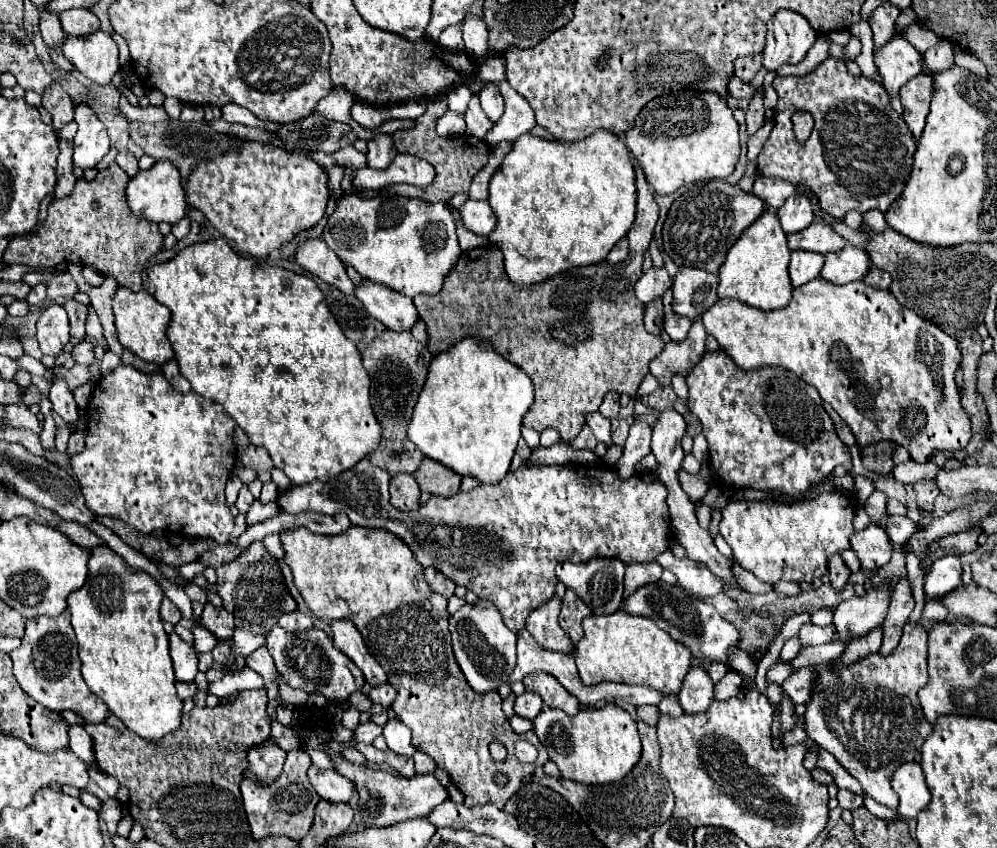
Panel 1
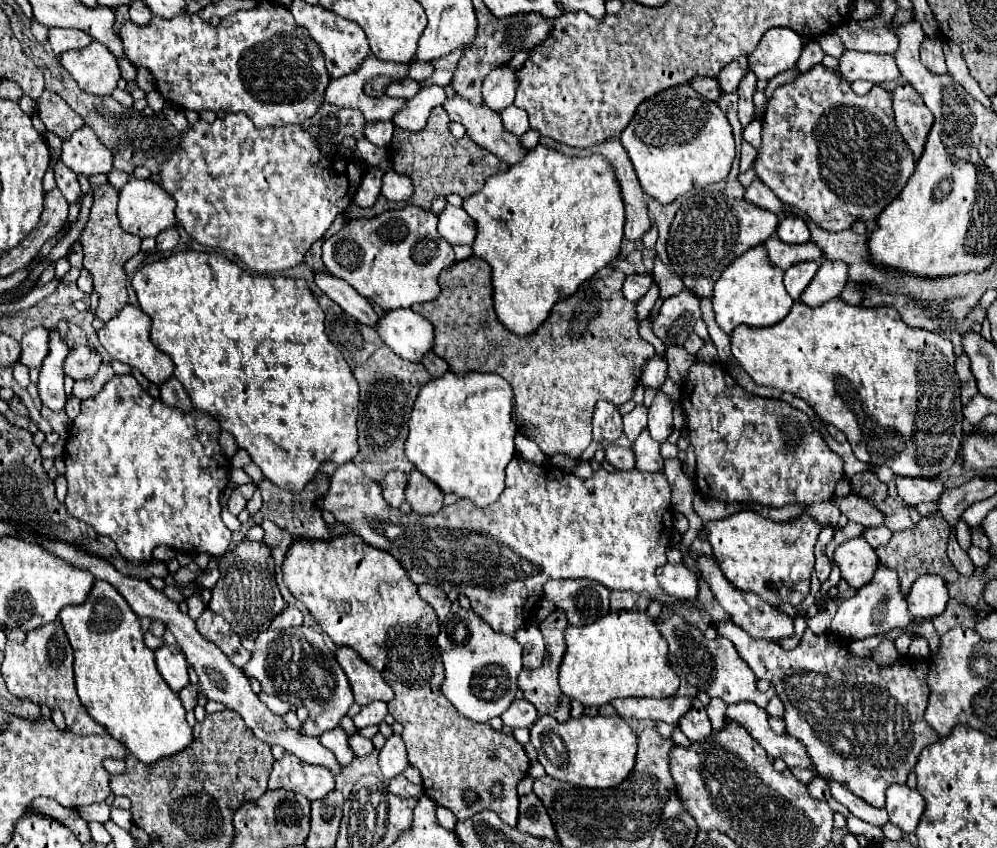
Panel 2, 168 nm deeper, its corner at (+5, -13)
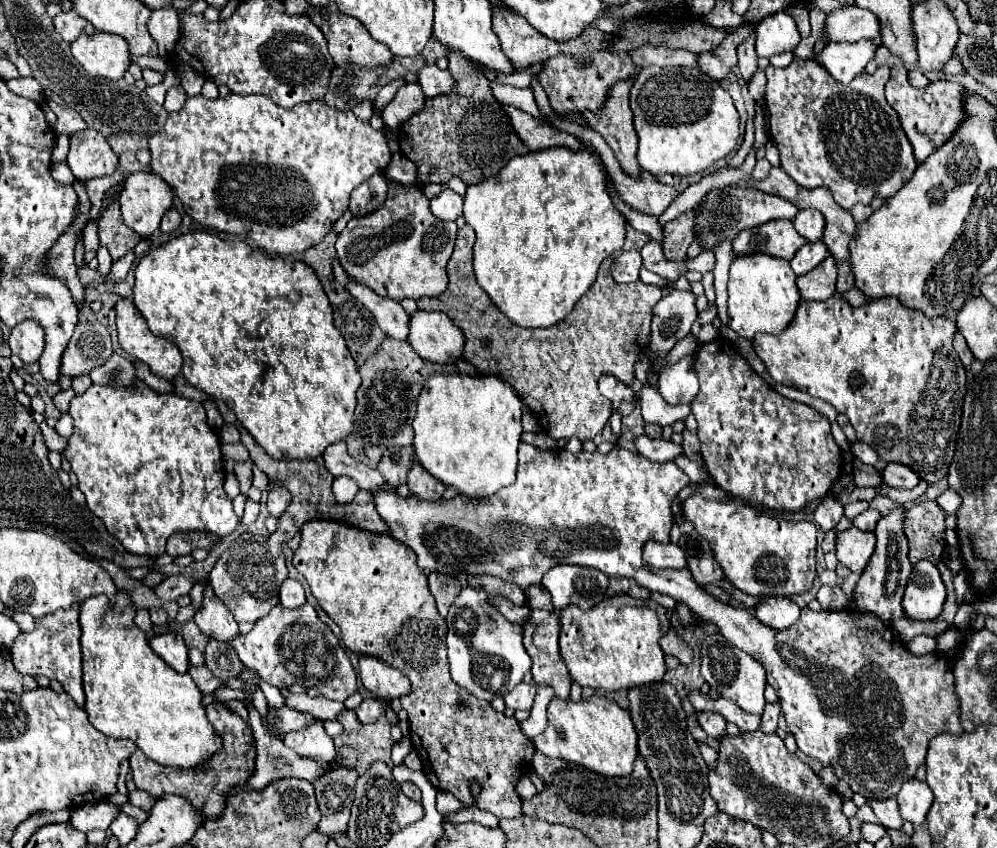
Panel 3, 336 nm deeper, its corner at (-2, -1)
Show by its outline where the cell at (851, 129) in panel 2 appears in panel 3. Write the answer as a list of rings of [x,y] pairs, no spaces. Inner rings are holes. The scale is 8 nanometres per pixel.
[[[795,59],[785,69],[769,65],[765,73],[765,107],[771,115],[769,137],[779,149],[781,169],[797,185],[803,185],[807,189],[827,187],[831,189],[835,203],[849,211],[857,203],[869,205],[873,197],[893,197],[897,189],[901,189],[909,177],[913,177],[917,161],[911,143],[901,129],[899,115],[895,113],[895,109],[891,109],[891,105],[885,99],[885,85],[891,79],[891,67],[881,65],[873,75],[863,71],[849,85],[835,81],[815,59]]]

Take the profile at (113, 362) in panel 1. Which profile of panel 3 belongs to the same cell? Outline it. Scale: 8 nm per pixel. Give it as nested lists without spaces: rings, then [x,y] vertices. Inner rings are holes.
[[[79,323],[61,359],[63,375],[83,375],[103,365],[113,353],[109,331],[101,323]]]

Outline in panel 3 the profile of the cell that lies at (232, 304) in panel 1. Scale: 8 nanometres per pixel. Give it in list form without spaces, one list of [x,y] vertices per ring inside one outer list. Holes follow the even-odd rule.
[[[203,231],[187,233],[187,235],[181,235],[181,237],[175,237],[167,243],[163,243],[161,247],[157,247],[151,253],[145,253],[141,257],[141,261],[135,267],[133,303],[141,311],[149,329],[155,335],[173,341],[181,349],[185,379],[193,387],[201,389],[203,393],[227,403],[227,407],[233,409],[233,413],[237,415],[241,425],[253,435],[253,439],[265,449],[265,453],[269,457],[297,459],[297,461],[307,461],[307,457],[321,457],[323,449],[327,445],[343,441],[347,437],[347,433],[351,433],[353,411],[357,405],[355,393],[361,385],[361,377],[359,377],[357,365],[355,365],[355,361],[353,361],[353,357],[351,357],[351,353],[343,341],[343,335],[333,325],[333,309],[331,309],[331,303],[329,303],[329,299],[321,287],[321,281],[309,265],[305,265],[301,261],[287,261],[287,259],[269,257],[269,255],[259,253],[257,249],[251,249],[249,253],[245,253],[243,241],[219,241],[217,235],[203,233]]]

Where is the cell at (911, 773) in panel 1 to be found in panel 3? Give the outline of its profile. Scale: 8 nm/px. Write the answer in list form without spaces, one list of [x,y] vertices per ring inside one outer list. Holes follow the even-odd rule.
[[[913,777],[911,781],[905,781],[901,785],[901,791],[897,793],[897,803],[901,817],[905,821],[911,821],[913,825],[921,825],[933,803],[933,793],[923,781],[917,781]]]

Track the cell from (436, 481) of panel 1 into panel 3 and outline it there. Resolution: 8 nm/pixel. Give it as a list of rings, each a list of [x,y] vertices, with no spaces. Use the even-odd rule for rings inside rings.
[[[417,461],[413,463],[413,467],[407,475],[407,485],[415,497],[425,499],[425,501],[439,501],[445,491],[445,485],[439,483],[439,479],[431,477],[431,473],[423,471]]]

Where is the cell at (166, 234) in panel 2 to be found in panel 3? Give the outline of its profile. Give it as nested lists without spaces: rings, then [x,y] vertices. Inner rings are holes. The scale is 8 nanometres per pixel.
[[[171,207],[171,209],[163,215],[163,221],[161,221],[161,231],[169,235],[169,233],[177,231],[177,229],[179,229],[179,225],[181,225],[181,215],[177,213],[177,209],[175,209],[175,207]]]

